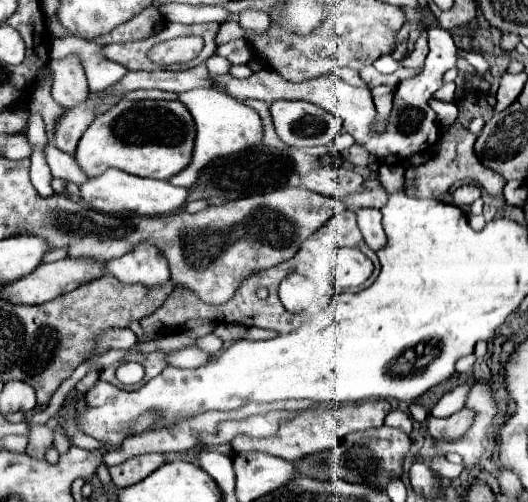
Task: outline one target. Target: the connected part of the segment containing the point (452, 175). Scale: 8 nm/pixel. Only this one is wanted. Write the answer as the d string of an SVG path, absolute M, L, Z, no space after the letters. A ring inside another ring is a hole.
M460 121L452 123L448 135L444 135L438 143L438 149L436 149L436 155L434 159L418 165L418 167L408 167L406 171L406 193L410 197L416 197L416 199L442 199L442 195L450 189L452 183L458 183L458 181L476 181L480 183L490 195L498 197L502 195L502 187L504 187L504 179L502 175L494 173L492 169L486 169L478 157L474 155L474 141L476 141L476 135L468 133Z

